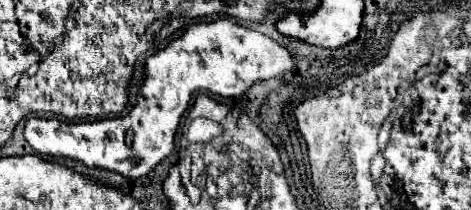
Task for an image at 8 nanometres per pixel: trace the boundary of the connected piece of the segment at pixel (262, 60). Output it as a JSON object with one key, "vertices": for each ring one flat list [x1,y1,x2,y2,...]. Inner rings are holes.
{"vertices":[[216,19,210,23,198,23,186,29,186,33,174,41,170,41,162,51,148,57,144,63,144,79,138,89,136,103,132,111,124,117,114,117,108,121,94,121,94,123,66,123,58,119,28,119,24,127,24,137,32,145,34,151,42,155,60,155,82,161,86,167,102,167,116,171,124,177,138,179,152,171,166,155,174,151,174,137,180,123,180,117,188,109,192,95,200,91,216,93,222,97,240,97,246,93,256,81,272,79,284,75,294,67,294,57,274,39,266,37,260,31,248,29,238,25,230,19]]}

